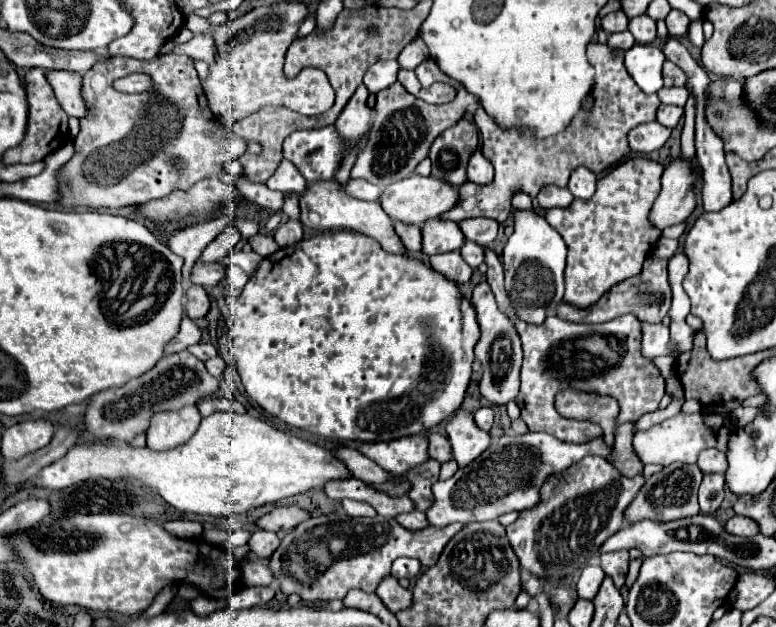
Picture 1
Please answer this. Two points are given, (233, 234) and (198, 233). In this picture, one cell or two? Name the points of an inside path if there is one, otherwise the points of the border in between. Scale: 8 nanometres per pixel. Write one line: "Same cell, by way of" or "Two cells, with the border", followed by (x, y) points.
Two cells, with the border (196, 262), (201, 257), (203, 250), (210, 243), (213, 243), (215, 238), (218, 238), (224, 232), (224, 229), (230, 226)

